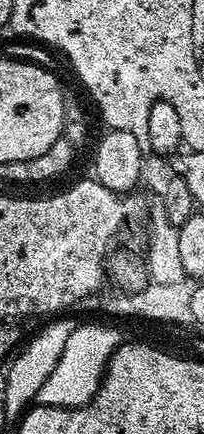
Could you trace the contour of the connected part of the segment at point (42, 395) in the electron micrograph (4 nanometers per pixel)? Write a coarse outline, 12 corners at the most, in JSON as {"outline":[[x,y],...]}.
{"outline":[[81,321],[38,389],[41,406],[85,406],[120,347],[116,326]]}

